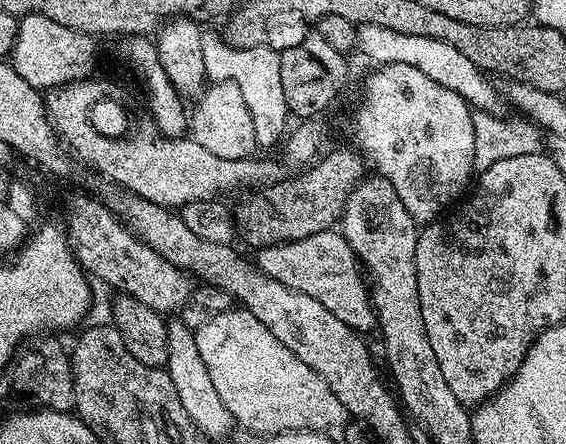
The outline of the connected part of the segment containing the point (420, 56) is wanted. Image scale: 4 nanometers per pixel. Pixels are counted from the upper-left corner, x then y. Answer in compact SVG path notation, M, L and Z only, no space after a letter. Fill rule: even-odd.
M360 23L357 27L357 41L355 42L358 54L372 59L372 64L400 63L401 65L413 65L415 69L421 69L427 77L437 81L439 85L445 85L447 89L453 89L470 103L475 111L498 112L501 104L501 95L490 83L488 76L480 71L469 57L453 49L451 45L445 45L445 41L433 41L433 37L413 37L413 33L396 33L393 29L384 29L379 25Z

